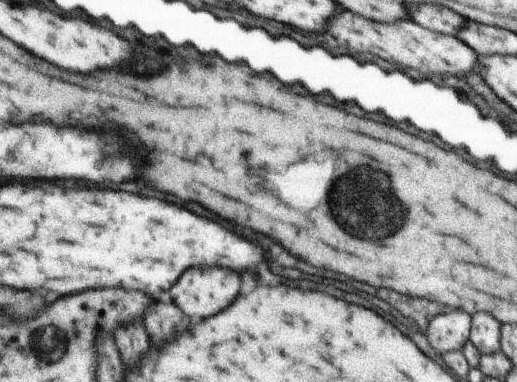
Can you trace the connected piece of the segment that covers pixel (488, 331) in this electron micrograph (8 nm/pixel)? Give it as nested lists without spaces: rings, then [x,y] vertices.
[[[489,312],[473,314],[471,323],[470,340],[483,355],[499,352],[501,324],[489,316]]]

